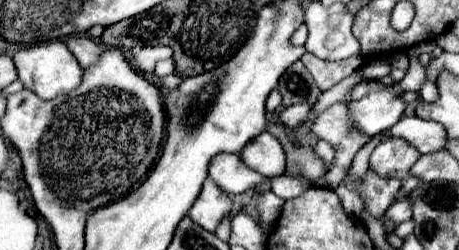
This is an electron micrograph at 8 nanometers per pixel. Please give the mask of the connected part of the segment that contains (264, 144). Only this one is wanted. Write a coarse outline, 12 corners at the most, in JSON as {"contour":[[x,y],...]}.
{"contour":[[263,131],[239,155],[265,177],[287,171],[285,151]]}

